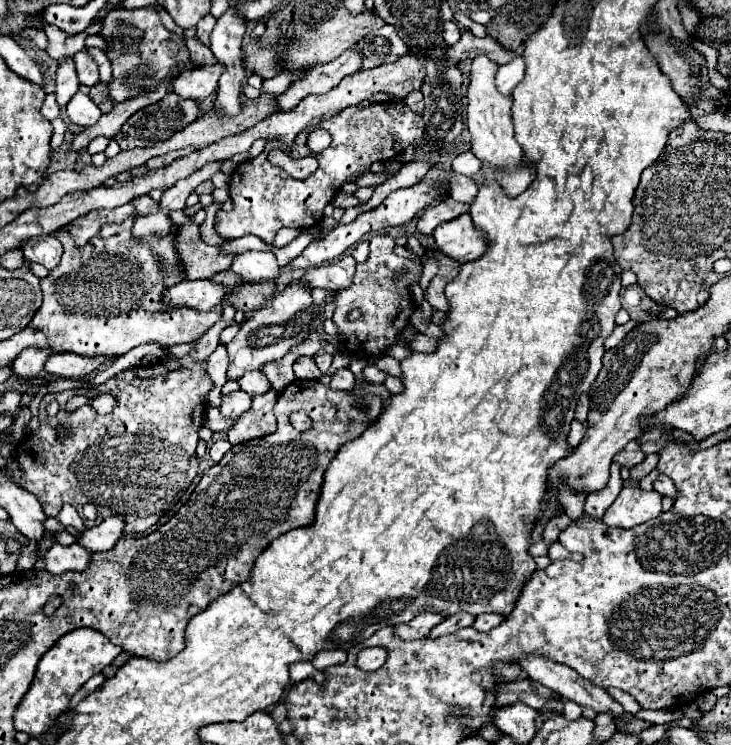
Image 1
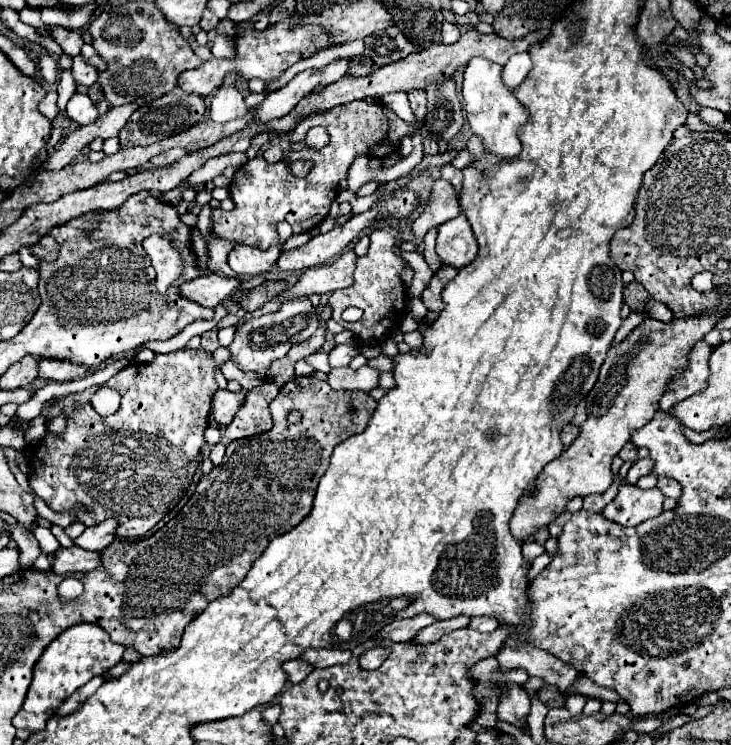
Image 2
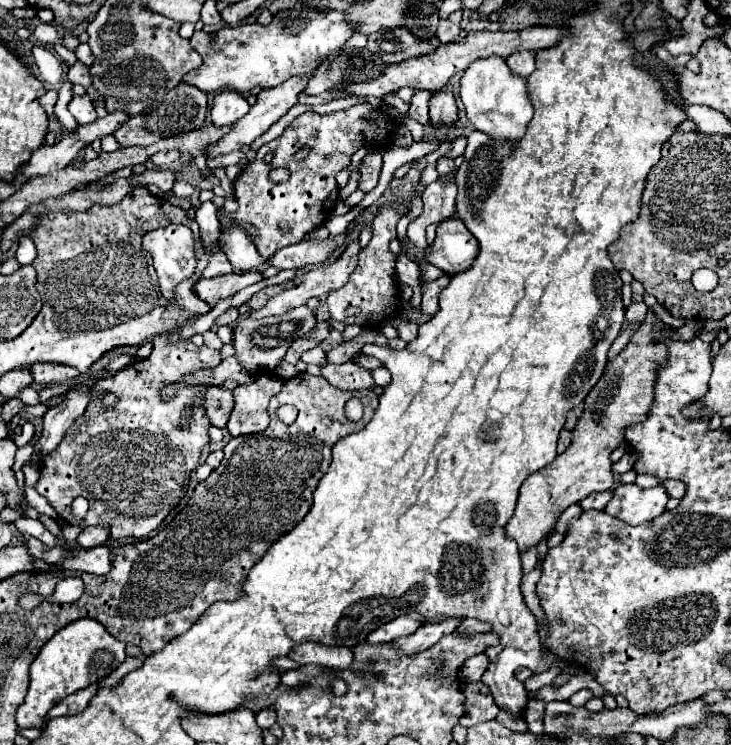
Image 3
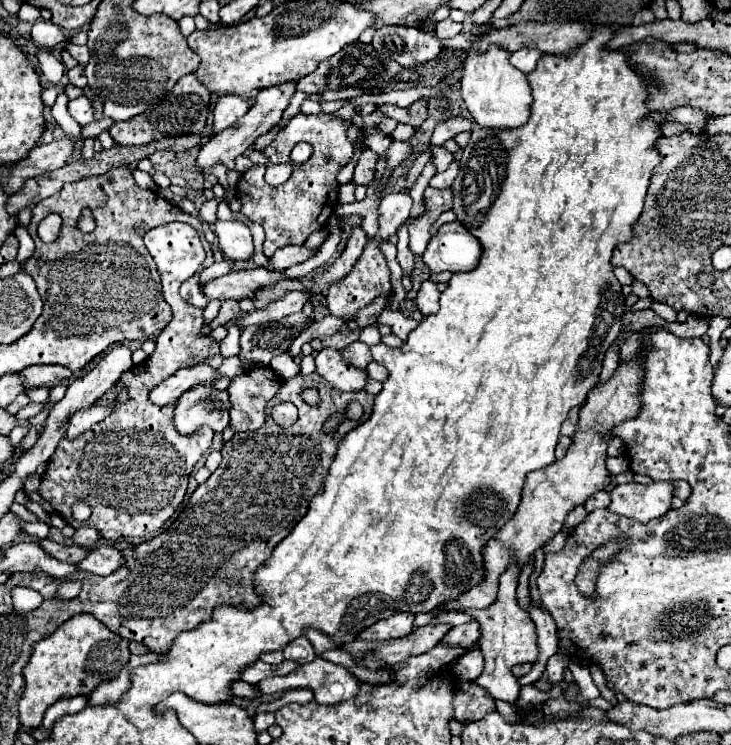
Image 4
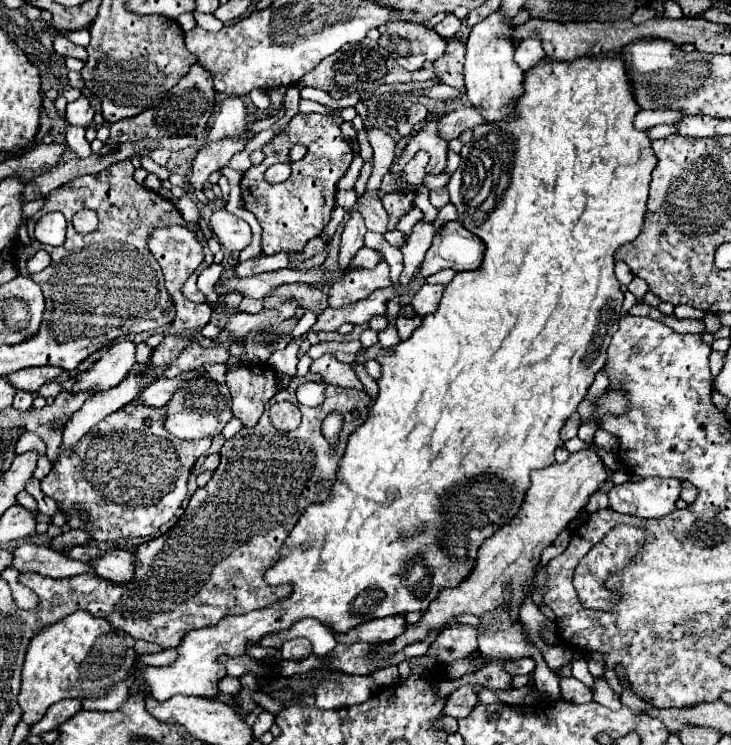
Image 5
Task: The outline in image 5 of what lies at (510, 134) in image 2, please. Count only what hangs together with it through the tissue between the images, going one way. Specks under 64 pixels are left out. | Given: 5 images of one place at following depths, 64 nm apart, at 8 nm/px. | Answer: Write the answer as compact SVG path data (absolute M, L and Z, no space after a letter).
M500 12L490 14L486 20L478 22L466 44L466 64L464 64L464 96L480 110L484 122L512 120L516 116L516 104L524 94L524 70L512 60L516 44L510 40L510 24Z

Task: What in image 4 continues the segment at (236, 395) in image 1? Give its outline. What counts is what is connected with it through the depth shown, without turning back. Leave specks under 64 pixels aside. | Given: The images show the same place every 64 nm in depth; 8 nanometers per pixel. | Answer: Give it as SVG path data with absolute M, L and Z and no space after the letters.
M196 386L178 398L174 412L174 424L184 436L200 426L210 426L214 432L222 432L230 422L228 392L220 392L214 386Z

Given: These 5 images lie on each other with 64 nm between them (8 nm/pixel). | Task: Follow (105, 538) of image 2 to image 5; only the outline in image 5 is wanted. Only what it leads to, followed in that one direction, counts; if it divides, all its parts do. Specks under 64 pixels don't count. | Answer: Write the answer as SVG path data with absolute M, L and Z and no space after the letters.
M70 530L70 532L64 532L64 534L56 536L50 546L52 546L54 550L62 550L62 548L72 548L72 546L90 544L90 540L92 540L90 532L86 532L86 530Z

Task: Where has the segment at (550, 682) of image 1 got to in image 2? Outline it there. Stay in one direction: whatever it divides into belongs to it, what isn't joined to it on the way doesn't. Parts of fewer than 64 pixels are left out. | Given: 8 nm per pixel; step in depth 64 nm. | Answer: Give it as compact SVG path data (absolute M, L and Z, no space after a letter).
M510 640L496 658L504 670L524 668L530 676L542 678L544 684L556 686L560 694L576 694L572 692L572 686L578 680L578 670L544 650L532 648L532 644L520 644L520 650L516 650L516 644Z

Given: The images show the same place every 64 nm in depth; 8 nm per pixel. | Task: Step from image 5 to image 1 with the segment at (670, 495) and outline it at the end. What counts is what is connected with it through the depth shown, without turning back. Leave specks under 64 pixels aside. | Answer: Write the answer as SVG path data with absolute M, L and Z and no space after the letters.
M622 488L618 498L606 510L602 522L614 528L634 528L656 518L662 512L662 496L654 490Z

